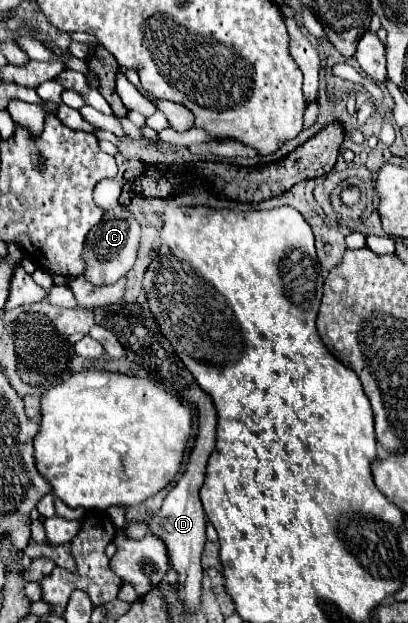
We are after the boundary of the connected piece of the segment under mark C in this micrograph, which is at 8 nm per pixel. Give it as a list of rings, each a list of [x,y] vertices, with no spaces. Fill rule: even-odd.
[[[116,206],[106,210],[102,220],[90,230],[84,248],[86,270],[84,276],[92,284],[112,284],[122,278],[136,262],[136,252],[140,244],[140,222],[134,218],[128,206]]]

